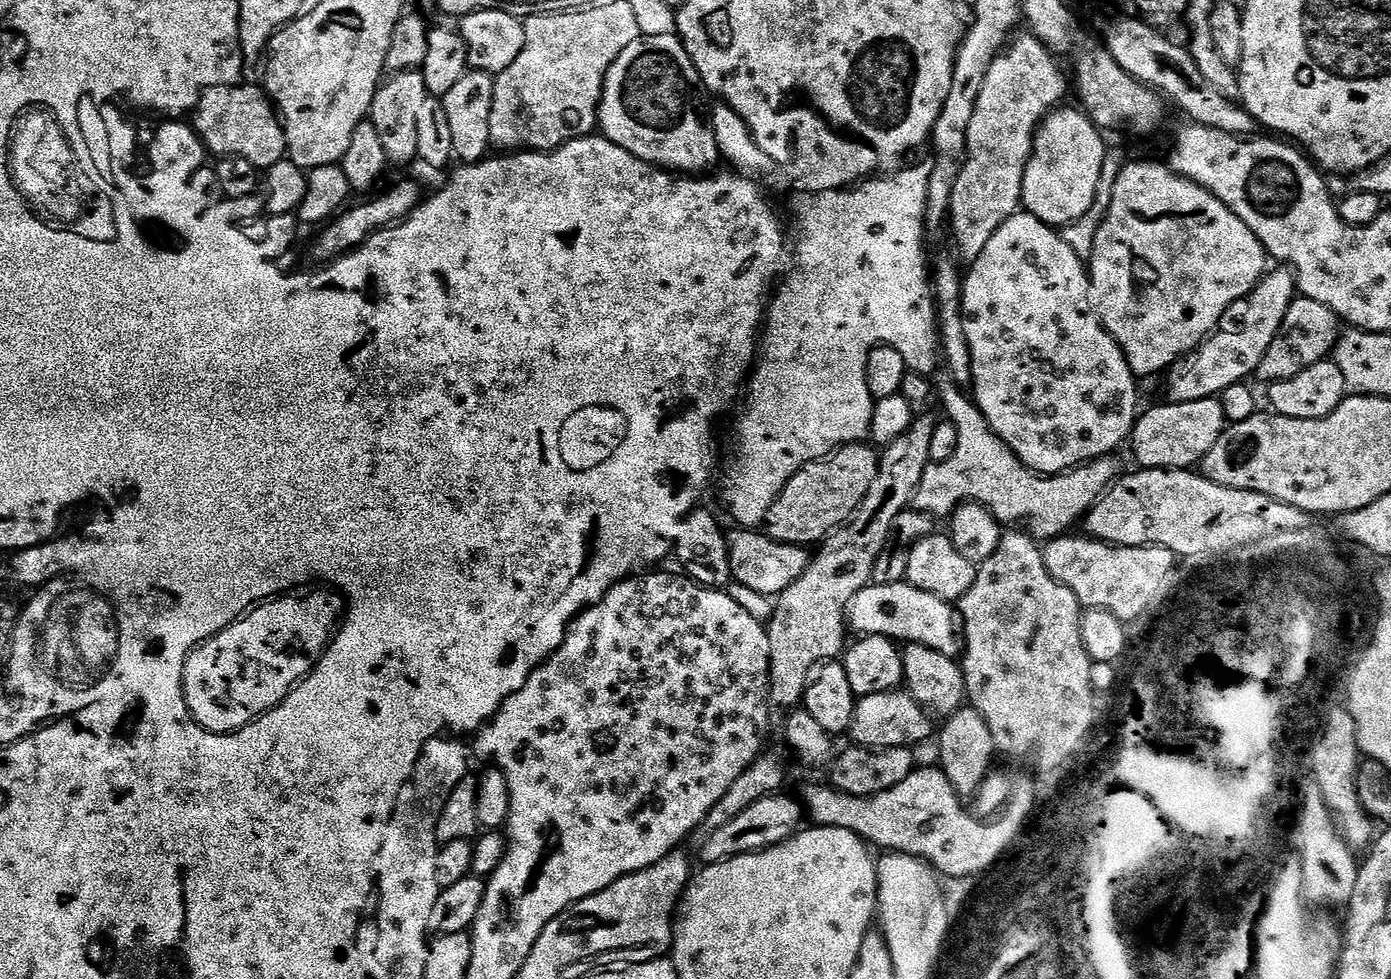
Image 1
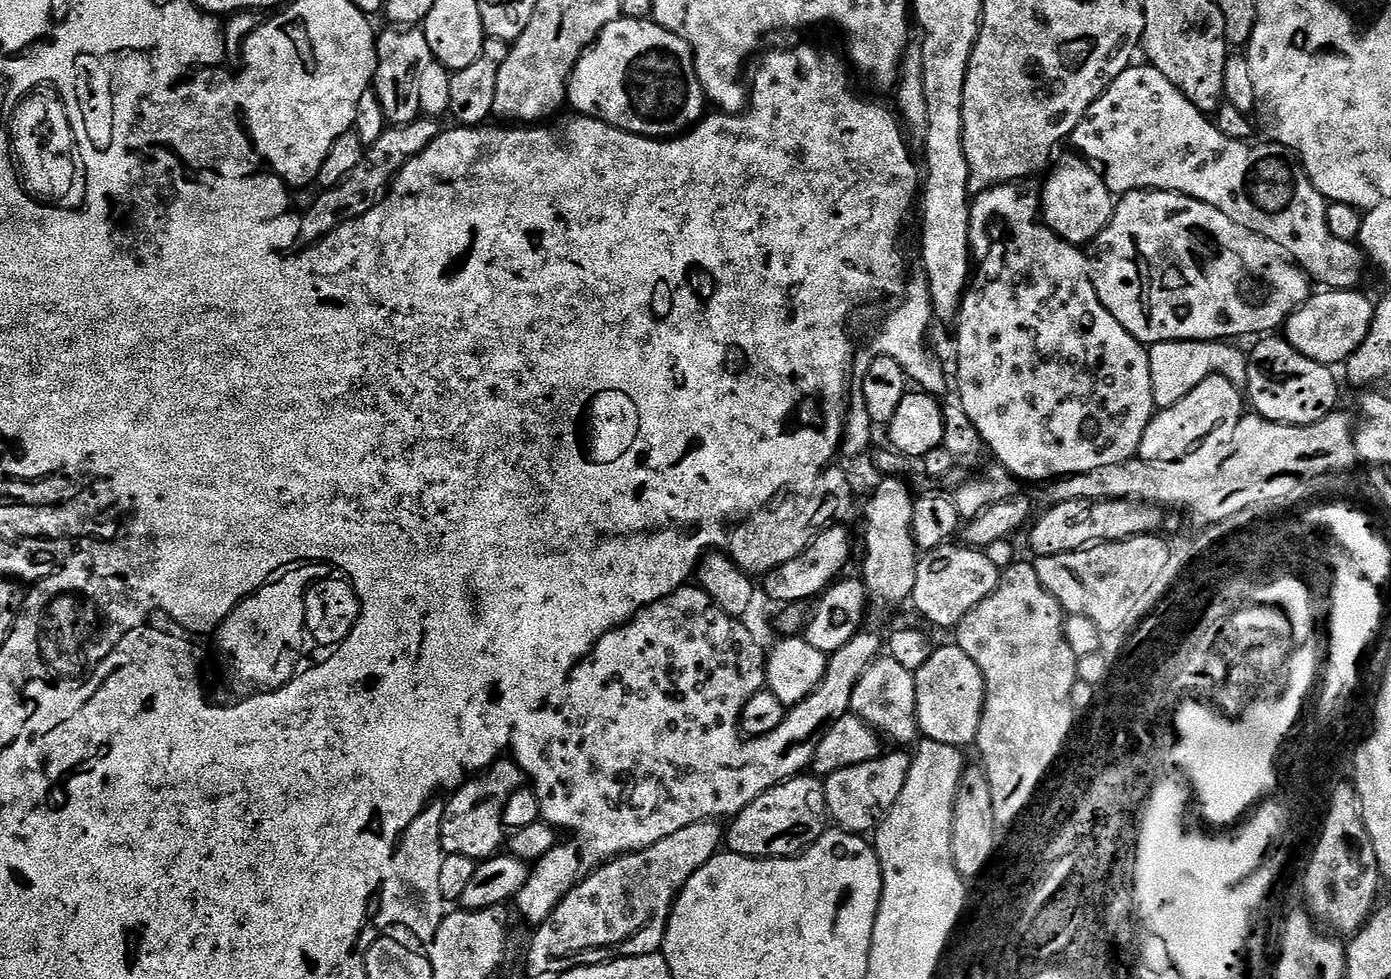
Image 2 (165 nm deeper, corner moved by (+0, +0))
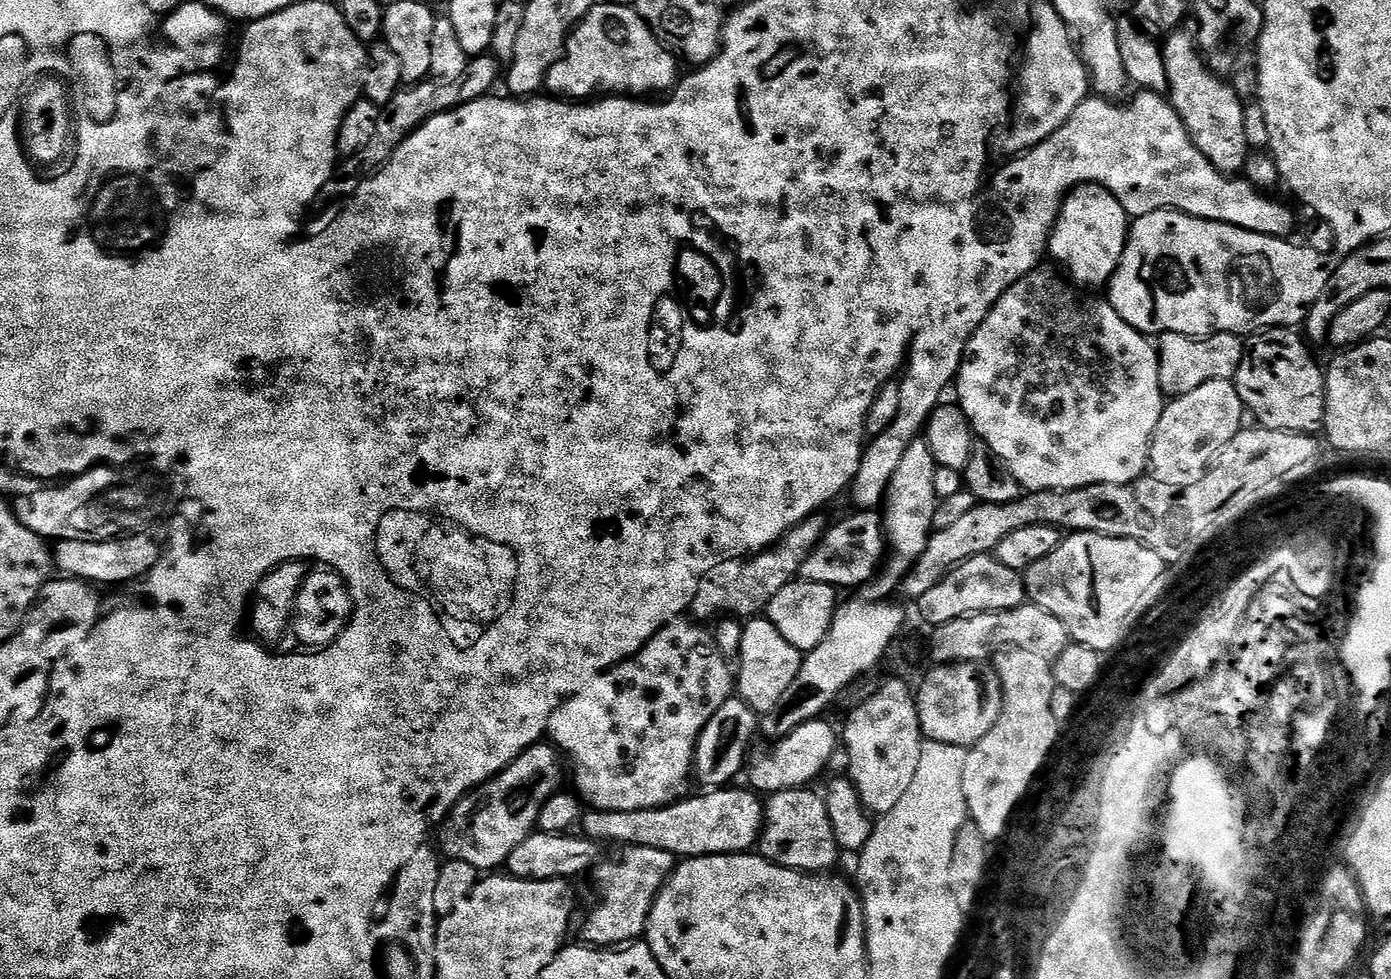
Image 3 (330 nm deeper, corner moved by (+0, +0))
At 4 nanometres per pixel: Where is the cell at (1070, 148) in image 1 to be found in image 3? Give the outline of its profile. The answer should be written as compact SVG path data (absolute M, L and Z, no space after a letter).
M1081 184L1079 188L1072 189L1064 198L1064 204L1060 207L1060 216L1056 220L1056 227L1048 237L1048 252L1051 259L1053 256L1057 260L1055 263L1067 273L1073 285L1081 289L1084 287L1084 290L1103 289L1118 270L1118 262L1122 258L1128 241L1129 227L1130 217L1124 213L1123 206L1118 202L1118 198L1114 198L1112 192L1107 192L1099 184Z

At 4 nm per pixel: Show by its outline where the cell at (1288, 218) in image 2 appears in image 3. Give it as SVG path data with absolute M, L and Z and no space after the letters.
M1140 90L1135 94L1137 96L1133 95L1127 102L1113 102L1105 100L1103 96L1089 95L1087 100L1080 103L1078 110L1074 110L1071 118L1058 130L1054 130L1054 134L1050 134L1050 138L1009 159L1012 161L1005 168L998 169L993 180L991 177L960 236L956 267L948 283L935 293L928 316L920 329L912 335L906 367L898 380L901 390L898 414L882 434L867 441L860 457L858 474L850 485L852 500L856 503L857 509L876 510L883 505L884 498L888 495L890 478L894 478L894 470L898 470L910 442L921 439L932 412L939 408L945 399L944 391L947 388L949 391L953 387L974 330L982 326L990 310L994 310L998 298L1002 298L1002 294L1006 294L1006 290L1010 290L1014 282L1026 278L1026 274L1030 274L1045 263L1048 237L1056 227L1064 198L1072 189L1079 188L1081 184L1099 184L1107 192L1112 192L1114 198L1118 198L1124 213L1130 218L1163 208L1176 208L1179 212L1185 212L1187 216L1233 224L1262 235L1285 238L1292 236L1296 216L1286 205L1271 200L1268 197L1271 195L1257 190L1243 178L1233 178L1219 172L1208 161L1206 154L1202 154L1198 146L1194 146L1190 134L1184 128L1182 118L1161 93Z

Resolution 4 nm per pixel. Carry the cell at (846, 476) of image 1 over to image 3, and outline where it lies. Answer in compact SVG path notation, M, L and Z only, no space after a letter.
M820 514L809 516L763 552L746 556L743 560L731 560L714 566L714 570L710 570L710 574L706 574L702 582L698 582L698 594L694 594L691 615L700 622L709 622L712 619L715 621L717 618L735 618L747 622L759 617L767 609L774 594L778 594L782 586L792 583L800 576L806 558L810 558L826 531L826 523L824 524L822 517Z

